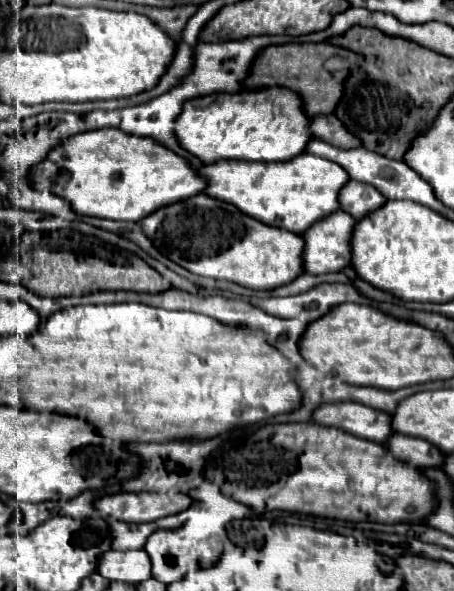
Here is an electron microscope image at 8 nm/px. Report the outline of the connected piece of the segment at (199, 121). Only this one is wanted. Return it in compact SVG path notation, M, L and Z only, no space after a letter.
M285 87L243 89L239 93L215 93L191 99L183 105L183 113L175 121L179 143L211 165L221 159L239 161L291 161L307 151L313 139L311 117L303 109L303 99L297 91Z

